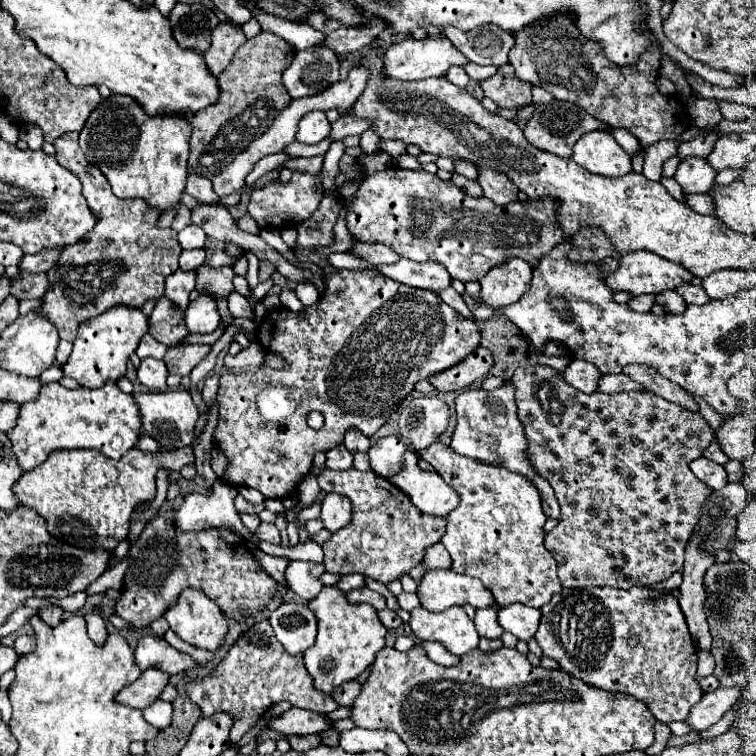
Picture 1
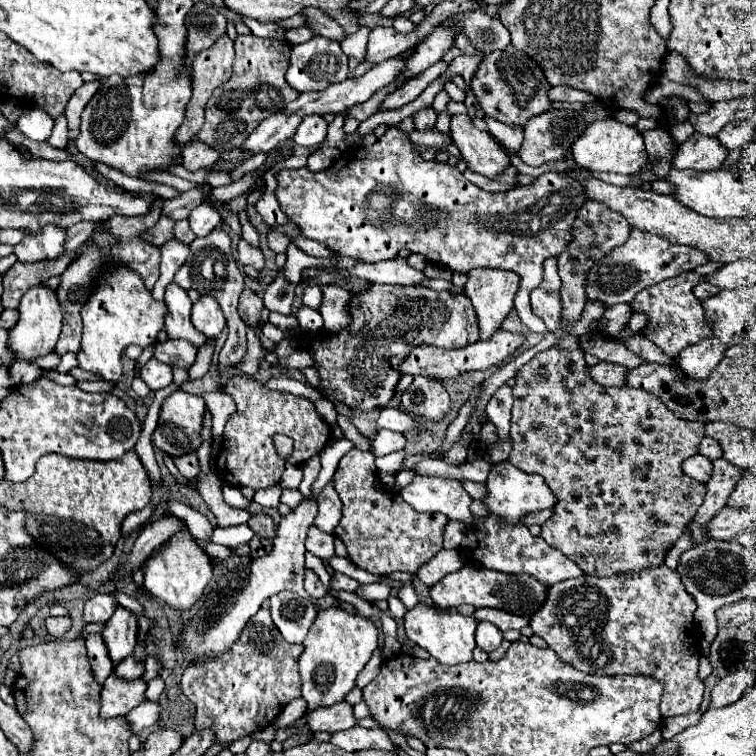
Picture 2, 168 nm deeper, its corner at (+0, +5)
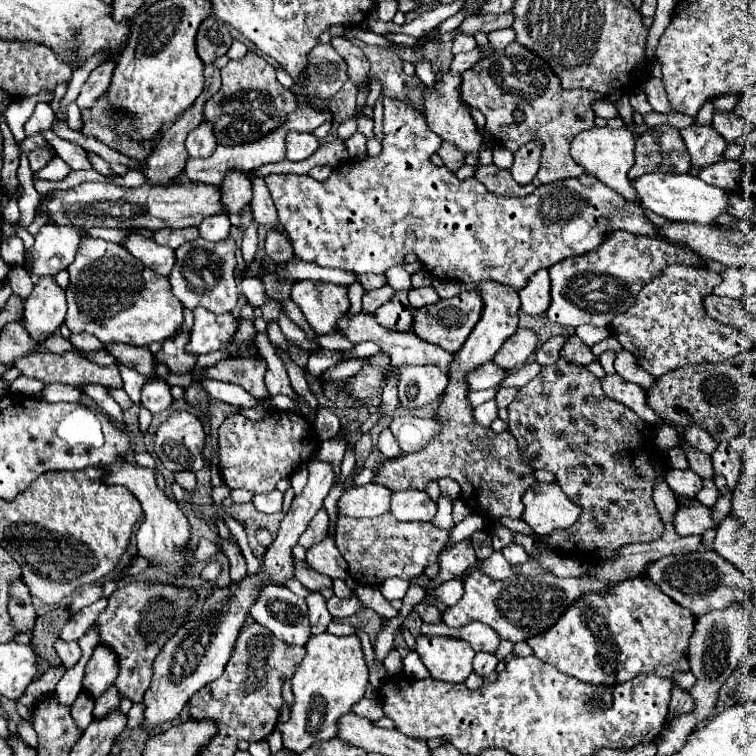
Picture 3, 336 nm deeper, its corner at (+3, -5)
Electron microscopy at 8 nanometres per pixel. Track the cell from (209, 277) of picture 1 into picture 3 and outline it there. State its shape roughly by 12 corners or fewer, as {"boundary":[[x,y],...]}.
{"boundary":[[188,241],[170,273],[186,309],[236,307],[236,243]]}

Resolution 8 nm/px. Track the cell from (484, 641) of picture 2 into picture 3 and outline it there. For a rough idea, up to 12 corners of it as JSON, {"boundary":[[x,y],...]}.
{"boundary":[[492,653],[474,657],[474,673],[490,675],[498,665]]}

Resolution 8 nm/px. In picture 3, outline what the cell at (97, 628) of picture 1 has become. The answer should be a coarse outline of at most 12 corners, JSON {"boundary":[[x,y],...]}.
{"boundary":[[80,693],[70,713],[80,731],[94,719],[94,699]]}

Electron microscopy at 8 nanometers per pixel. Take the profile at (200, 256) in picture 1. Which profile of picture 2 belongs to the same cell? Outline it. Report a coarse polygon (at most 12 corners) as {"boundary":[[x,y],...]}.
{"boundary":[[167,241],[161,247],[161,277],[151,295],[163,299],[165,287],[191,255],[189,245]]}

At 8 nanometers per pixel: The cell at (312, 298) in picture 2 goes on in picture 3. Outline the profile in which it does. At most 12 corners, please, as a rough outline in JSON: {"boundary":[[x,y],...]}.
{"boundary":[[296,281],[290,299],[316,335],[350,309],[348,287]]}

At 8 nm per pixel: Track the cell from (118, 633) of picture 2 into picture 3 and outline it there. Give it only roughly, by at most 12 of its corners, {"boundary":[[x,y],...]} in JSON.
{"boundary":[[96,647],[82,691],[100,697],[116,677],[116,659]]}

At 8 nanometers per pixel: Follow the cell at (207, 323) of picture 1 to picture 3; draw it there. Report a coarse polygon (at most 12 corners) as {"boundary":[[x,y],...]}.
{"boundary":[[194,309],[186,351],[192,355],[224,349],[228,357],[258,359],[252,343],[232,343],[238,319]]}

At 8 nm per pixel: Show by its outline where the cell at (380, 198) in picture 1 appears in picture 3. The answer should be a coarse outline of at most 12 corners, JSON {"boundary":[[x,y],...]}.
{"boundary":[[384,97],[378,157],[268,175],[298,259],[496,281],[658,237],[590,173],[500,197]]}

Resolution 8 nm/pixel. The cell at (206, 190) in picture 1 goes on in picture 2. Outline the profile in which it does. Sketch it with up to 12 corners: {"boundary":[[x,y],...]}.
{"boundary":[[191,141],[181,157],[187,171],[199,171],[219,159],[203,141]]}

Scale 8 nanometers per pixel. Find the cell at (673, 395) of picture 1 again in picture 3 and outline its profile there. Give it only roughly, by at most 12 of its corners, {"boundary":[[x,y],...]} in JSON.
{"boundary":[[576,335],[560,349],[560,357],[578,365],[596,361]]}

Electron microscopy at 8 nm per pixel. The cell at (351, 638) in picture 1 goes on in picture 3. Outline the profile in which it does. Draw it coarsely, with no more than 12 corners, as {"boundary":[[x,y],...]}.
{"boundary":[[320,633],[292,677],[296,753],[338,735],[364,697],[360,639]]}

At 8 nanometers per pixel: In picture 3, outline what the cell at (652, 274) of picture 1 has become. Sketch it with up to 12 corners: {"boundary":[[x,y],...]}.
{"boundary":[[614,231],[548,269],[552,323],[606,327],[690,249]]}

